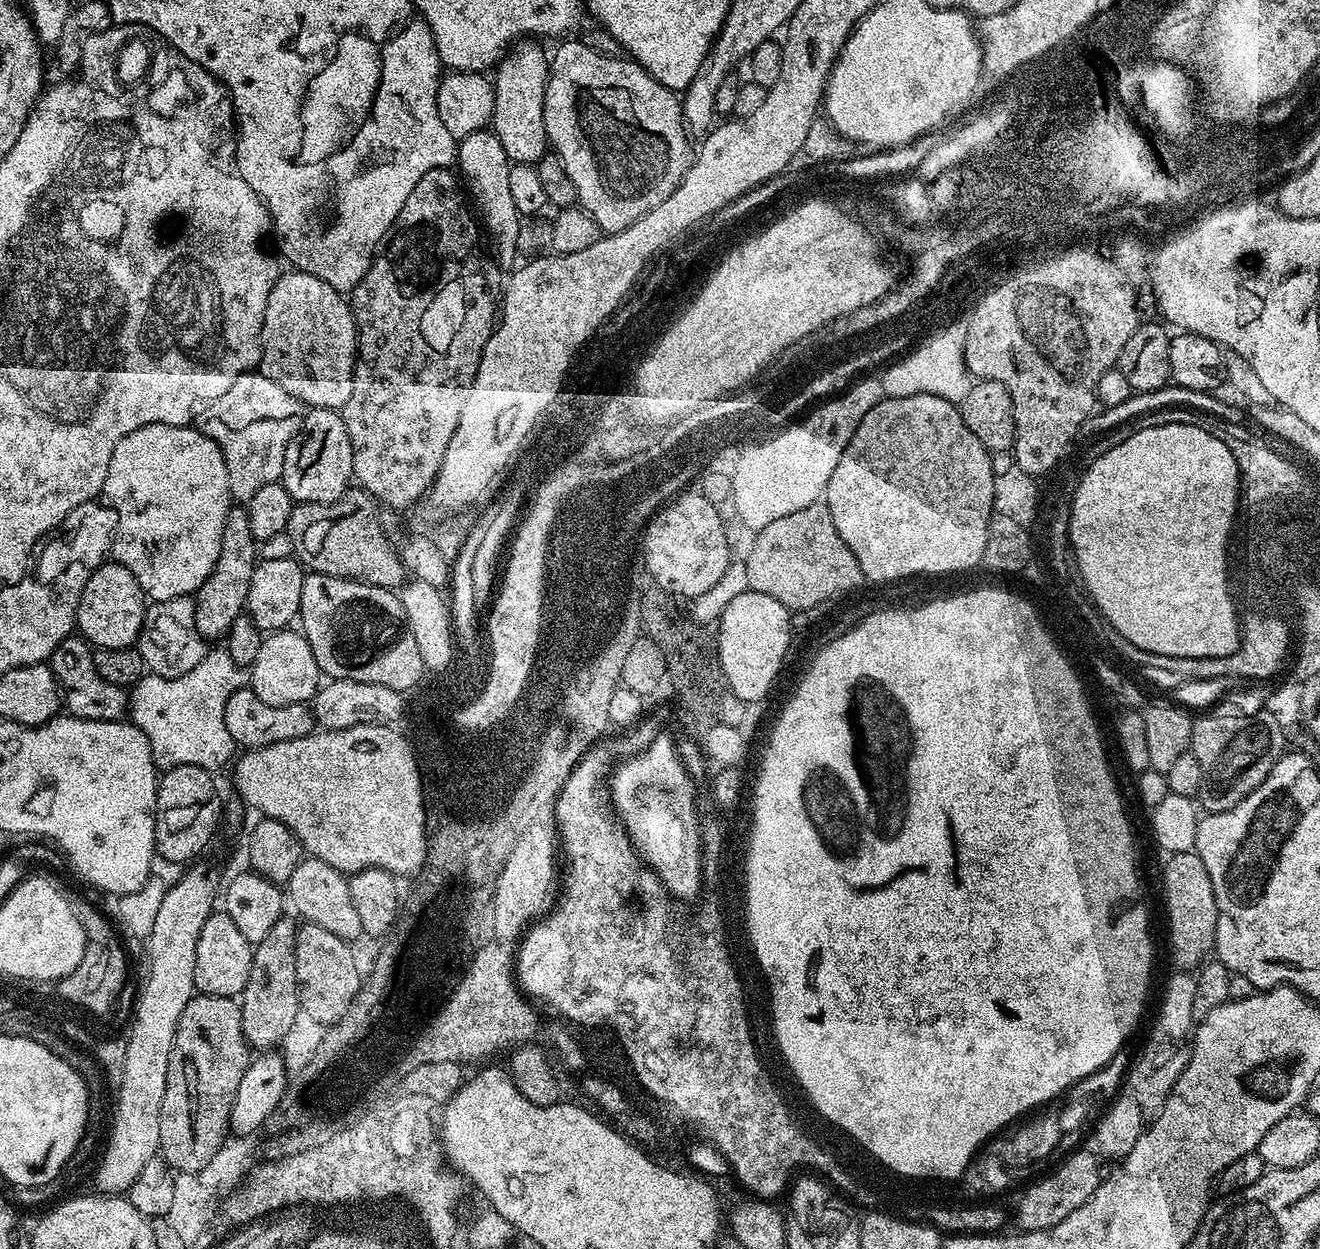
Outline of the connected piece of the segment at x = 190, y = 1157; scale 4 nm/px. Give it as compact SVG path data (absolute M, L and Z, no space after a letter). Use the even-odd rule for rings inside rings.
M203 994L193 995L192 1000L182 1010L180 1021L176 1027L176 1037L172 1043L172 1053L170 1054L170 1066L168 1067L168 1077L166 1078L166 1094L160 1103L160 1151L159 1155L168 1163L168 1167L173 1170L181 1168L184 1172L199 1173L201 1167L214 1158L214 1154L223 1147L225 1137L230 1132L230 1121L232 1119L232 1103L234 1094L238 1094L238 1082L242 1082L242 1074L248 1069L250 1063L250 1045L244 1039L244 1027L242 1026L242 1014L240 1005L231 996L206 996Z

